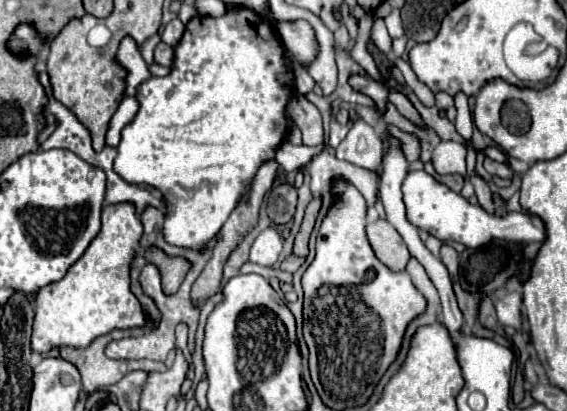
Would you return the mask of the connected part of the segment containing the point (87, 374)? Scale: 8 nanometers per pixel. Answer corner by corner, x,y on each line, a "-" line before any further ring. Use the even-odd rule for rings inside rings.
105,334
101,338
95,338
87,348
71,348
71,346
59,346
61,358
69,360
77,366
83,380
83,390
93,392
105,386
111,386
119,382
127,372
131,370
145,370
145,372
165,372
163,362
153,360
111,360
105,356
105,346
111,342
115,334

